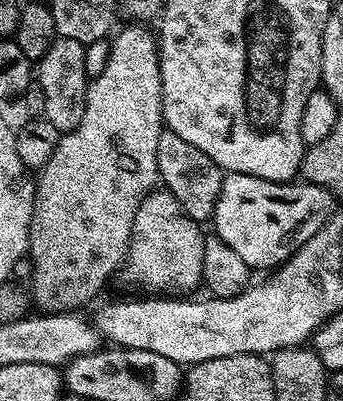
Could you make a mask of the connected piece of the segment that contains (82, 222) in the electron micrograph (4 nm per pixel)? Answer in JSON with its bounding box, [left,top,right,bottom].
[28,23,163,313]

